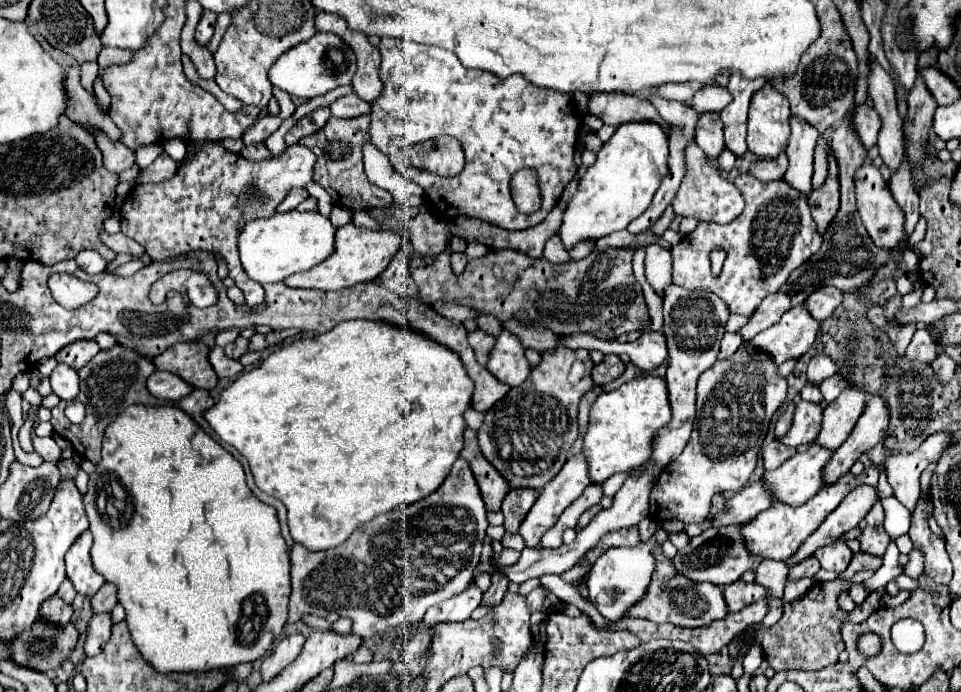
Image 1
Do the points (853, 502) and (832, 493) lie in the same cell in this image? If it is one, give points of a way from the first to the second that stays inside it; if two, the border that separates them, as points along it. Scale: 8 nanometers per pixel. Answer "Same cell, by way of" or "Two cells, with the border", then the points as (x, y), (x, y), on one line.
Two cells, with the border (806, 541), (853, 488), (860, 485), (876, 486)

